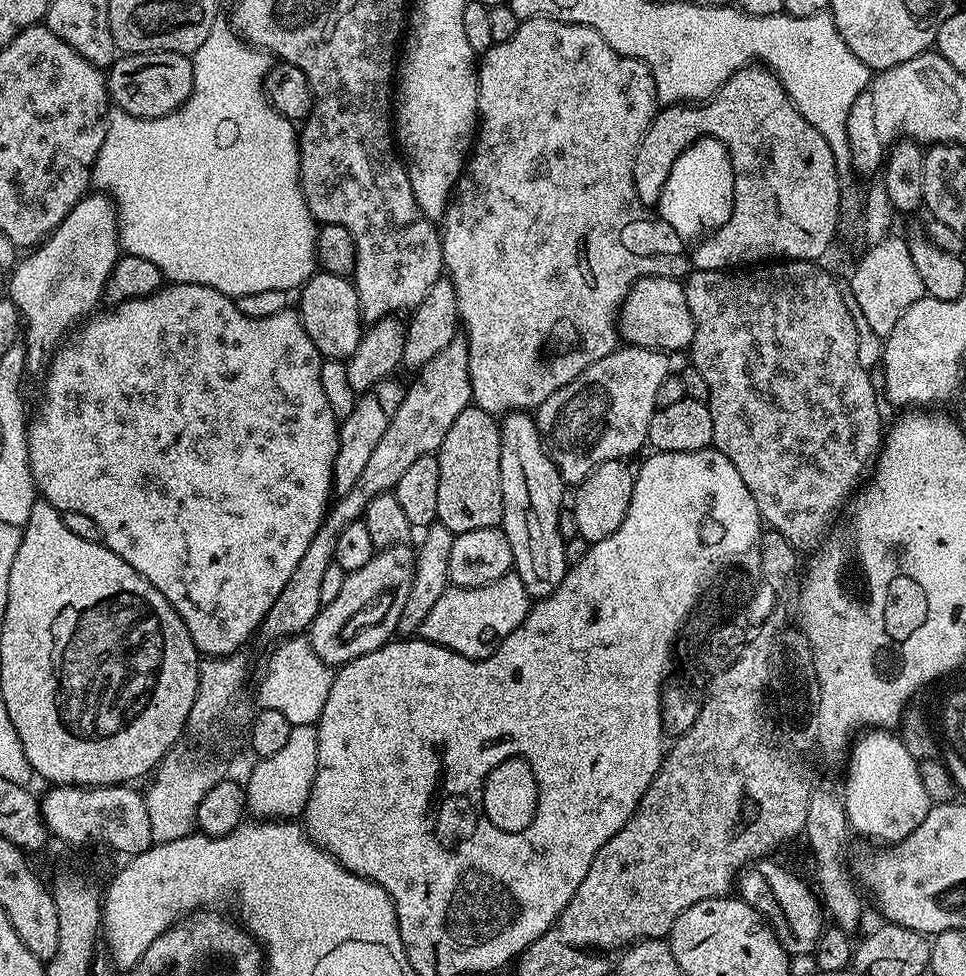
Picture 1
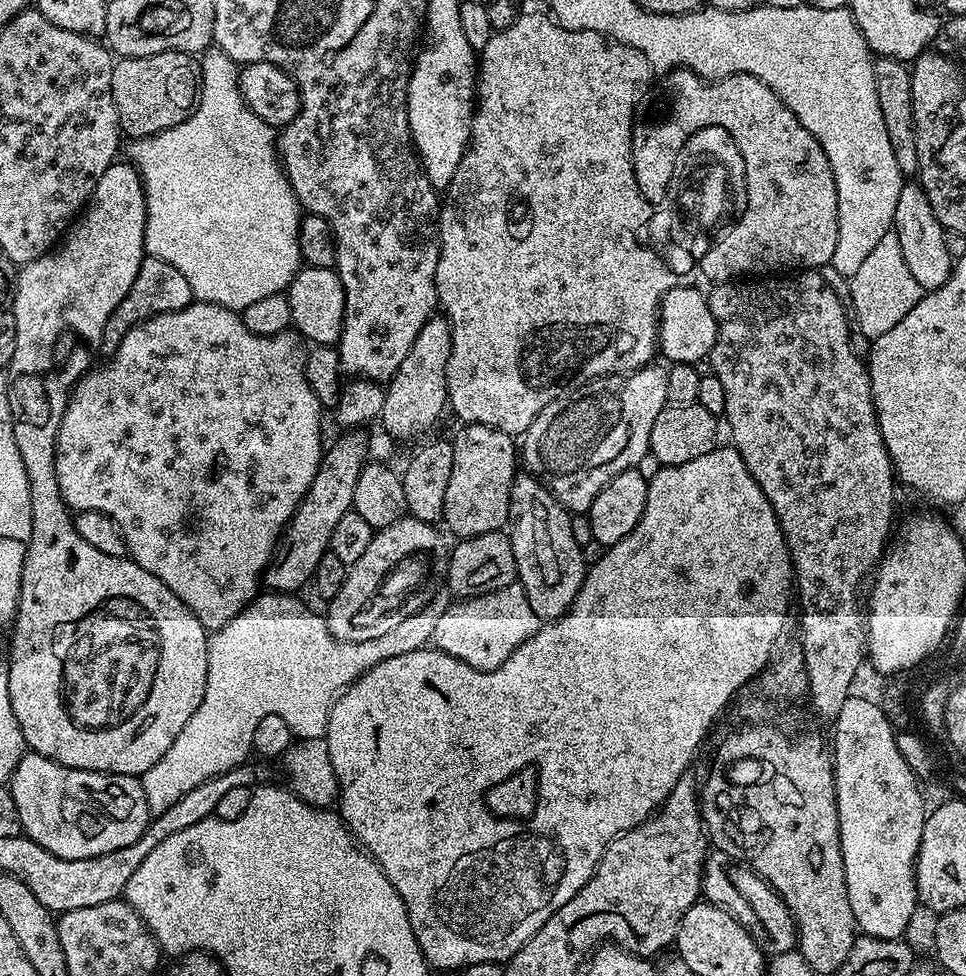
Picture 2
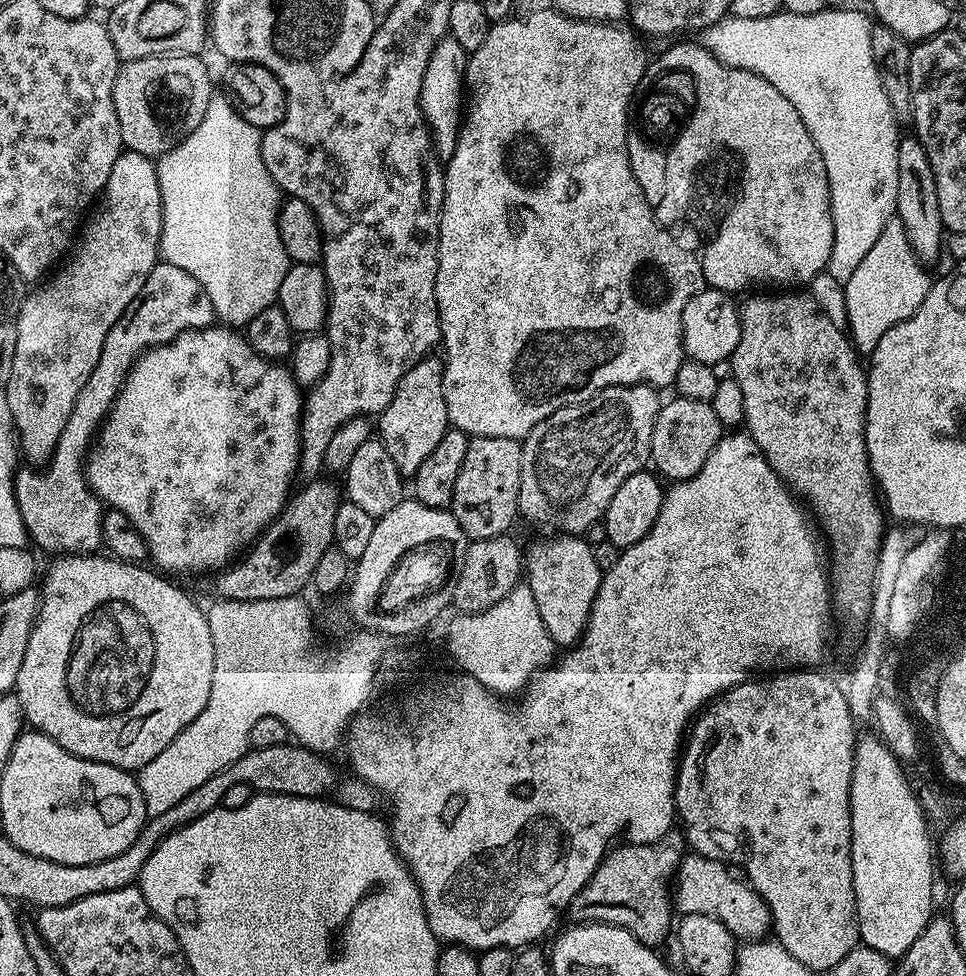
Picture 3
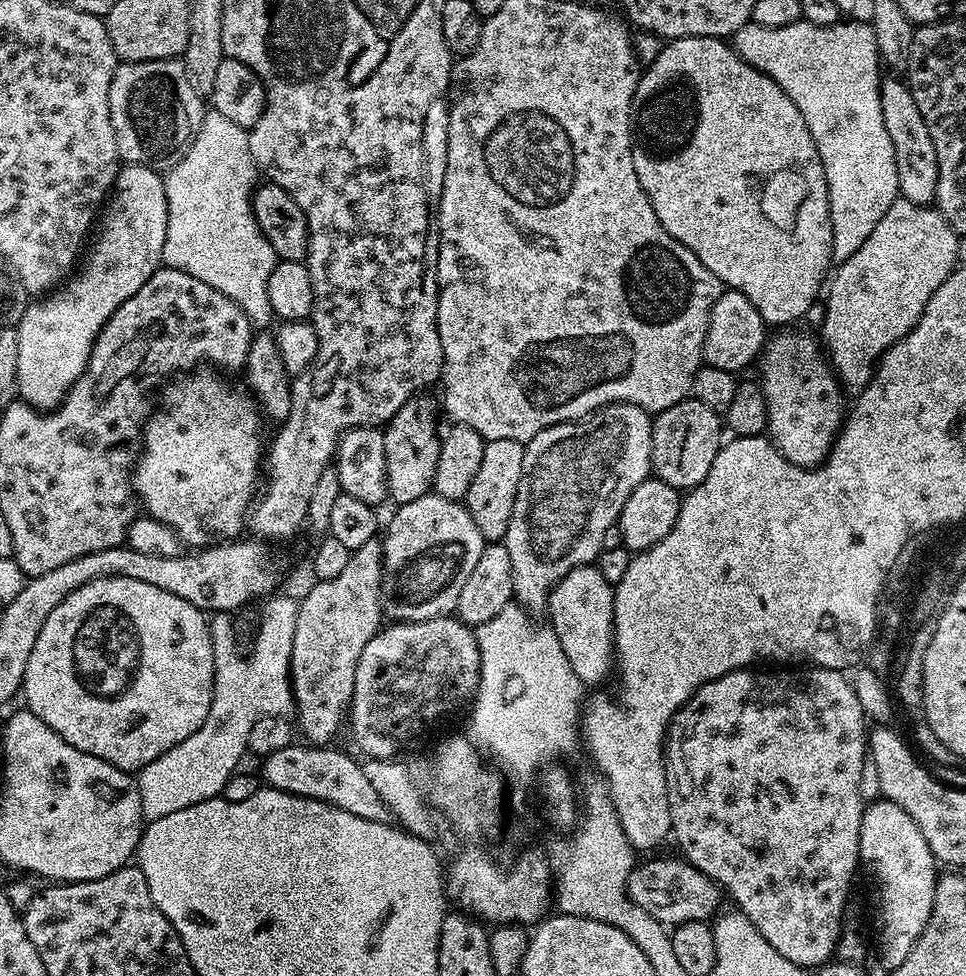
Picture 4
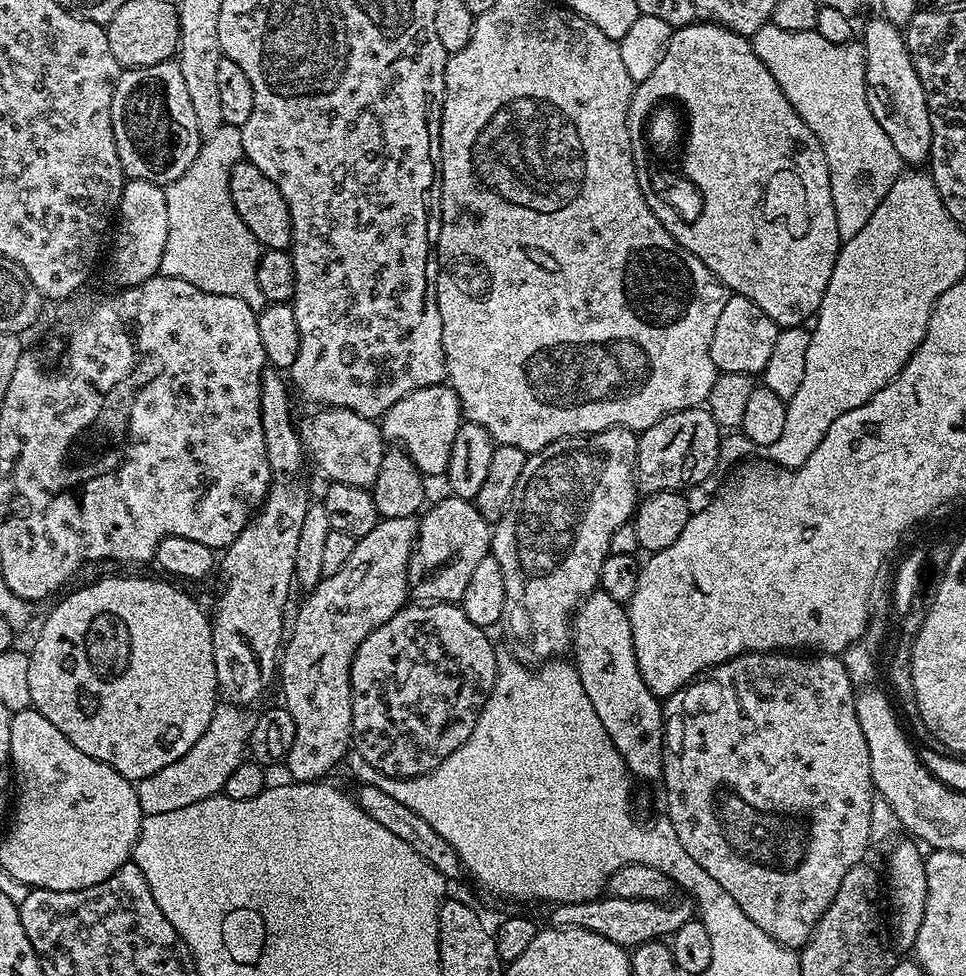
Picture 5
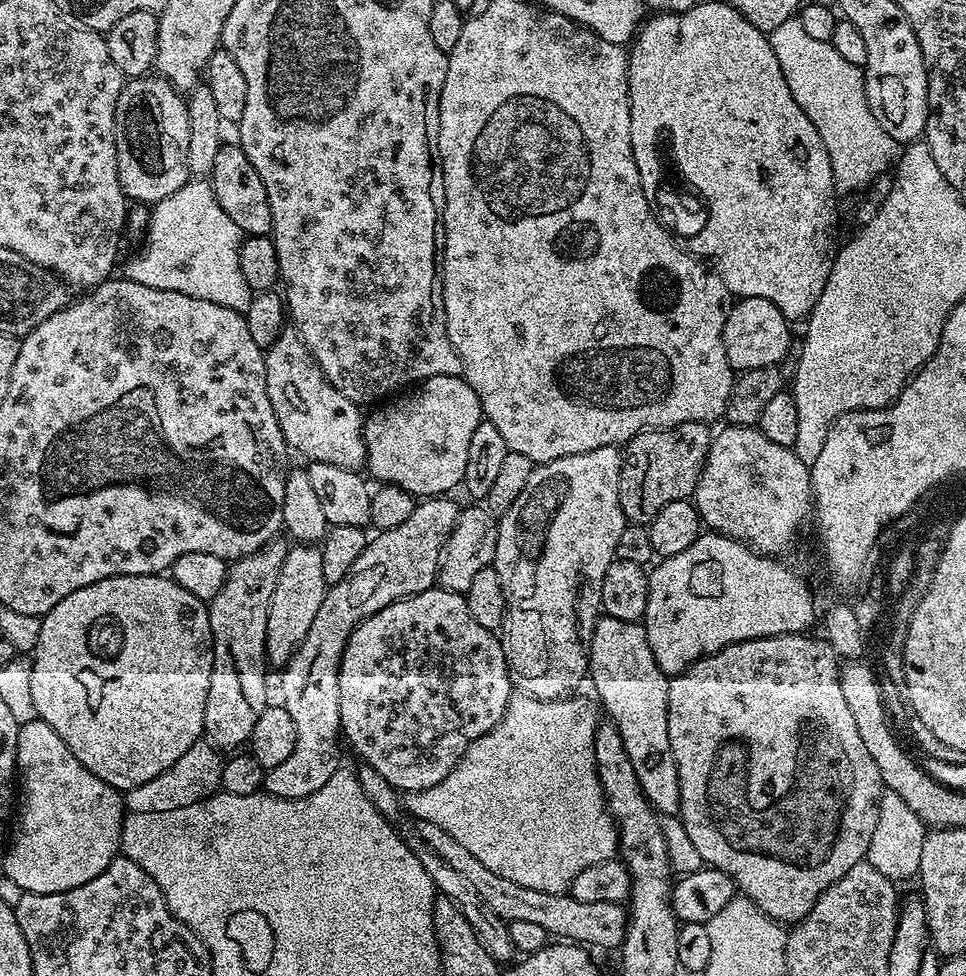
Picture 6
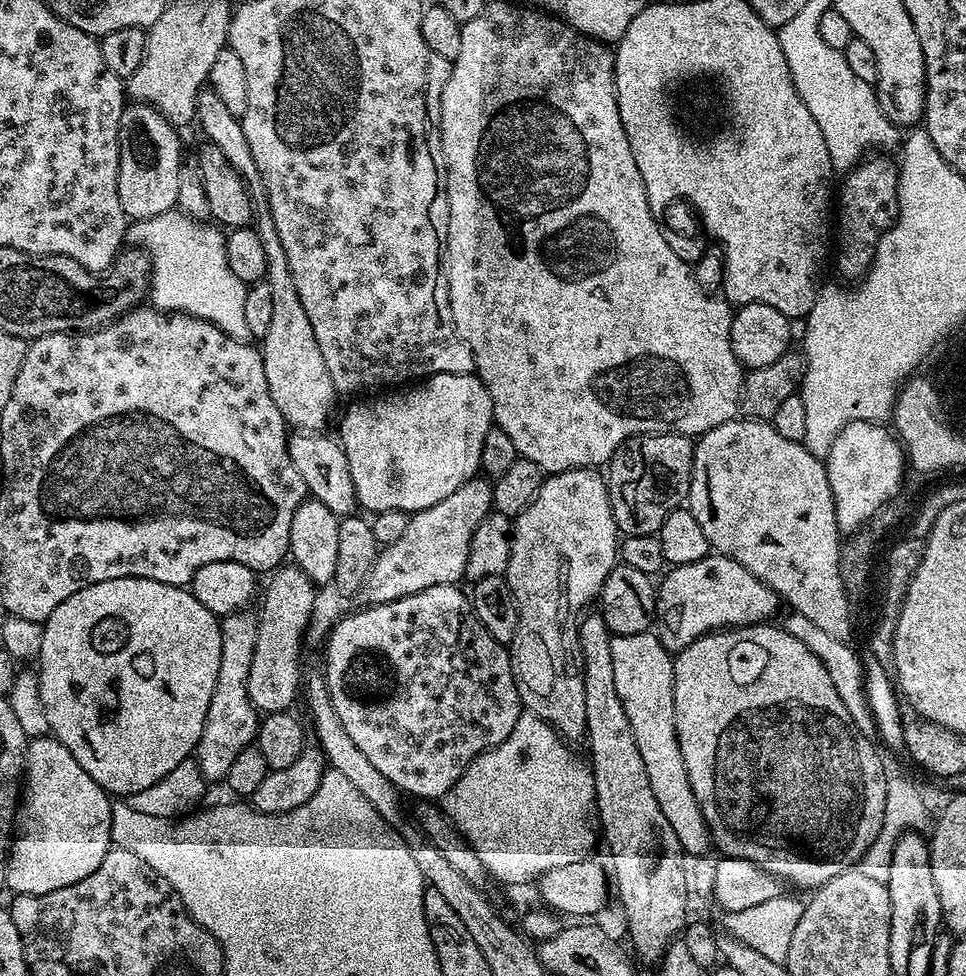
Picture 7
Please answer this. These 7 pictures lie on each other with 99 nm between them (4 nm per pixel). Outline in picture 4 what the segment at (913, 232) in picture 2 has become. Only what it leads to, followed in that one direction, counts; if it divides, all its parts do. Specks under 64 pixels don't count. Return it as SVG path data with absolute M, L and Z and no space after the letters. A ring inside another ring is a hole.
M900 78L880 81L880 101L882 102L882 122L886 122L886 134L890 134L890 146L894 146L894 162L898 166L899 195L905 200L931 205L938 190L938 154L934 154L934 138L926 130L926 118L914 102L907 83Z

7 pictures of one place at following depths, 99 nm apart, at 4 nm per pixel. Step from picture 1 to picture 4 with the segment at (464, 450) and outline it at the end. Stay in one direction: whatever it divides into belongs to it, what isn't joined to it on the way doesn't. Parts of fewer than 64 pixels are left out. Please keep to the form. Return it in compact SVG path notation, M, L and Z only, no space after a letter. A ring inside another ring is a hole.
M498 438L484 445L482 462L478 462L474 482L470 482L470 490L466 490L462 503L470 518L474 518L474 526L478 526L485 541L503 541L506 526L510 526L510 518L514 514L514 498L518 498L518 482L522 482L523 457L524 444L518 440Z

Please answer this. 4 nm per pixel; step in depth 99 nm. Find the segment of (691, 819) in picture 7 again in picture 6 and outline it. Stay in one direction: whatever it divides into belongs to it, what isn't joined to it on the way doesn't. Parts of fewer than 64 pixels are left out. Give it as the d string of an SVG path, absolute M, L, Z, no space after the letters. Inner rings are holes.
M601 615L588 651L588 676L600 699L599 707L602 712L604 707L608 715L605 717L622 736L622 746L630 754L630 766L638 774L642 794L661 817L676 816L680 811L680 795L668 729L669 677L656 665L643 623Z

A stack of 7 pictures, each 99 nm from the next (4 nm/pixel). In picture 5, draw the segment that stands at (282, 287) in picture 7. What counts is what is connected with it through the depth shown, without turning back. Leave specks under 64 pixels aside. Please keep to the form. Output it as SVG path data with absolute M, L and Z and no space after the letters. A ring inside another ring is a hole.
M327 406L316 410L313 416L308 416L298 424L300 439L304 442L307 455L310 460L320 467L320 472L333 484L345 484L346 486L358 486L371 490L375 486L382 465L382 458L386 451L386 441L379 423L368 420L362 414L354 414L345 408L329 408Z

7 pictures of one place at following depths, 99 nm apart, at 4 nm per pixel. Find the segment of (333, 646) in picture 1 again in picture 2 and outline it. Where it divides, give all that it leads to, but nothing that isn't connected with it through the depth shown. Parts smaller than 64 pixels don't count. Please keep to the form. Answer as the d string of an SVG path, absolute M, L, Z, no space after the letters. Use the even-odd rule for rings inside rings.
M405 515L404 519L394 522L390 526L379 529L373 535L370 546L362 553L362 558L354 562L346 574L346 582L342 582L342 590L334 599L327 601L326 619L330 634L342 642L370 642L372 640L372 590L378 584L380 576L404 554L422 548L422 546L436 546L436 538L442 541L442 546L450 546L445 533L435 524L427 524L415 520L413 516Z

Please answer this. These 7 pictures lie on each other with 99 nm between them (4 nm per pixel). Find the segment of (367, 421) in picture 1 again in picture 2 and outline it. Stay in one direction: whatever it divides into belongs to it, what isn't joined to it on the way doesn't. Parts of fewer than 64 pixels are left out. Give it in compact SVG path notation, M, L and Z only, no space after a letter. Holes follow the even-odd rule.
M344 430L333 444L329 443L320 458L318 474L310 482L310 490L296 508L292 521L284 529L276 551L265 568L262 584L276 594L296 594L299 588L311 581L322 554L330 551L334 529L342 514L352 511L354 486L358 486L358 474L362 474L368 456L368 436L364 430Z

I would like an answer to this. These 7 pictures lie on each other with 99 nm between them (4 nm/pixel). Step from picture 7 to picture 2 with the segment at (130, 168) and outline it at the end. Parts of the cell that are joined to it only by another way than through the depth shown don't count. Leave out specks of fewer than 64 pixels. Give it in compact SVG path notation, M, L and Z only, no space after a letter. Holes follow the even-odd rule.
M163 52L153 56L129 56L115 61L112 93L125 137L153 136L178 126L196 109L200 98L200 61L190 52Z

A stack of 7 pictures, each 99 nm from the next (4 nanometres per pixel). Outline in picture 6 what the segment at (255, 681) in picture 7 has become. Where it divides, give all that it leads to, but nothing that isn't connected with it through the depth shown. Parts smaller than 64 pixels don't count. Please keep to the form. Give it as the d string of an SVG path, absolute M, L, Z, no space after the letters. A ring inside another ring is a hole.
M293 543L282 562L282 570L278 574L278 586L274 586L274 598L270 598L270 614L266 622L266 654L269 665L283 666L292 656L292 651L299 646L302 638L306 638L306 630L310 630L310 622L314 622L314 614L322 606L322 598L328 593L330 585L322 578L322 554L316 544Z

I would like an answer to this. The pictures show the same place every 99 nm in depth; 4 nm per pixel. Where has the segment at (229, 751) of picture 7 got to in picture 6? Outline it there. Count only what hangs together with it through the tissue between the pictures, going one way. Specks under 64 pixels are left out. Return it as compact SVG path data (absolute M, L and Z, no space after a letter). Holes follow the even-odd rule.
M277 538L254 554L231 561L222 590L207 601L212 631L212 669L210 694L206 694L204 736L217 750L243 749L240 747L243 744L245 747L252 739L254 725L262 710L270 707L266 622L270 614L270 598L274 598L274 586L278 586L278 574L289 547L287 539Z

